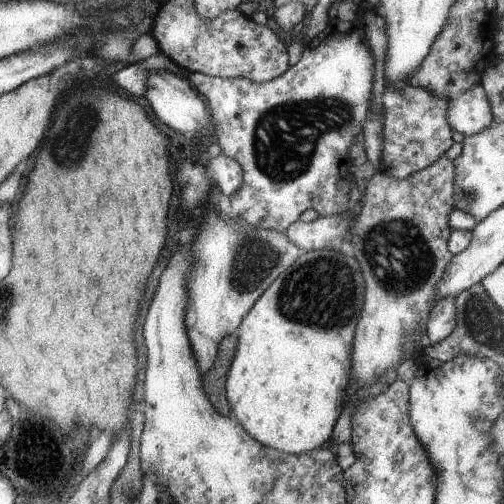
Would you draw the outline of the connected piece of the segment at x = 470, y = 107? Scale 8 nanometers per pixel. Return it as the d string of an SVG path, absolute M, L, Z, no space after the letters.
M480 83L448 103L446 120L454 131L464 136L475 135L490 126L491 104Z

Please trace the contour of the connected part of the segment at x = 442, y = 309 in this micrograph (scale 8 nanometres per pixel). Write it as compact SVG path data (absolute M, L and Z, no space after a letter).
M441 298L429 312L429 319L424 324L429 344L444 340L456 328L455 298Z

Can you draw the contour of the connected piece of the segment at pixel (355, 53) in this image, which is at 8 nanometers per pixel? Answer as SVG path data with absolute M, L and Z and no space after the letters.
M330 22L330 26L322 34L318 34L303 48L302 56L295 66L292 66L278 78L265 83L257 83L240 77L235 79L211 77L202 73L190 73L188 79L206 103L209 113L215 121L215 135L222 153L235 158L241 164L243 170L243 181L240 188L232 196L229 196L231 208L230 212L226 214L226 218L230 221L239 221L242 225L284 232L291 224L298 221L300 214L308 208L316 210L320 217L346 214L351 209L350 188L356 181L352 176L352 158L348 150L356 140L359 140L363 132L363 124L367 119L366 114L369 112L369 101L373 96L372 84L374 84L374 57L372 56L372 49L368 46L368 38L366 38L362 28L352 28L347 32L340 32L336 27L332 28L332 22Z

